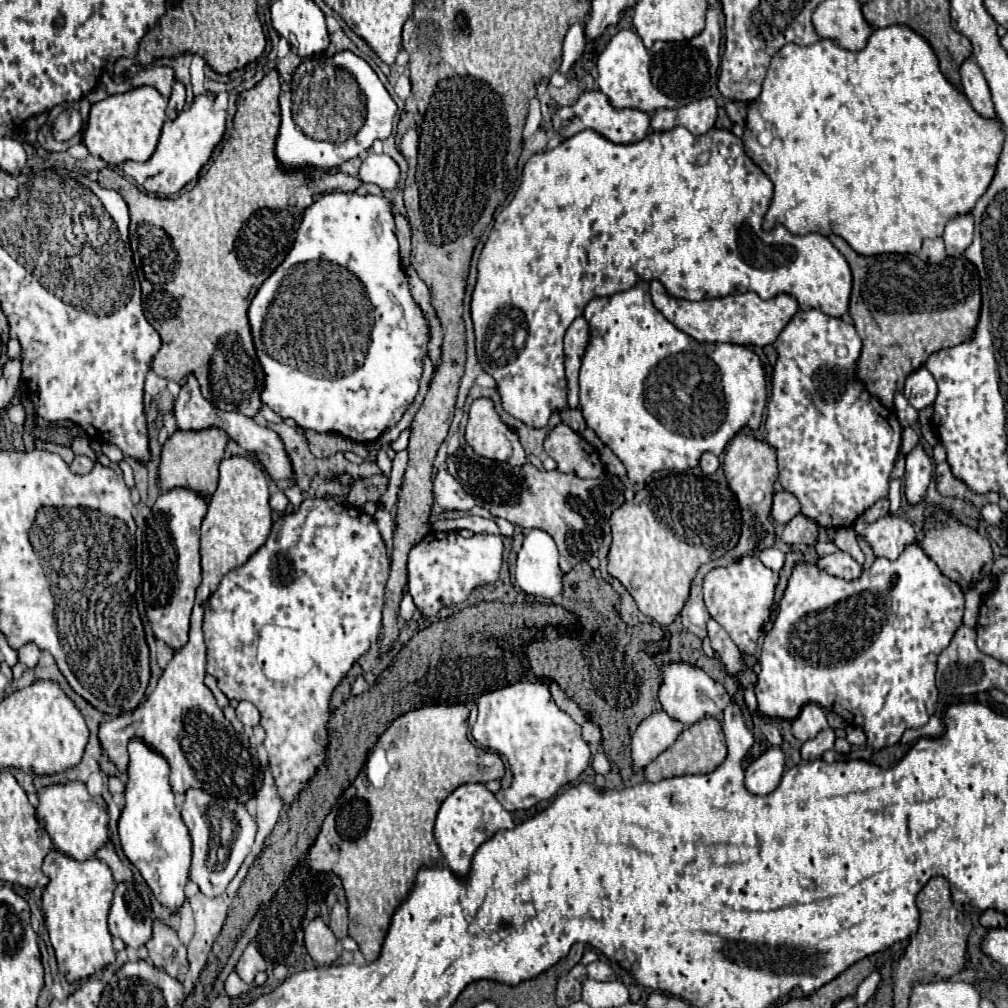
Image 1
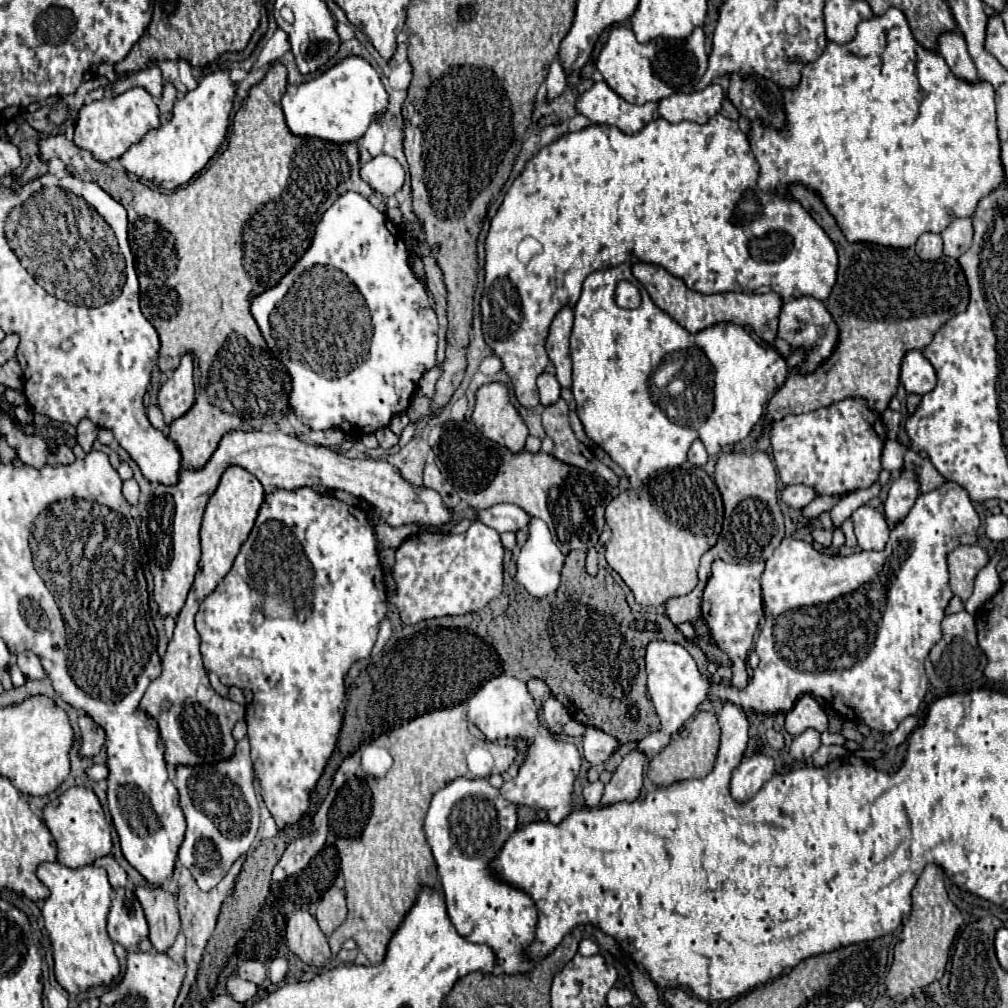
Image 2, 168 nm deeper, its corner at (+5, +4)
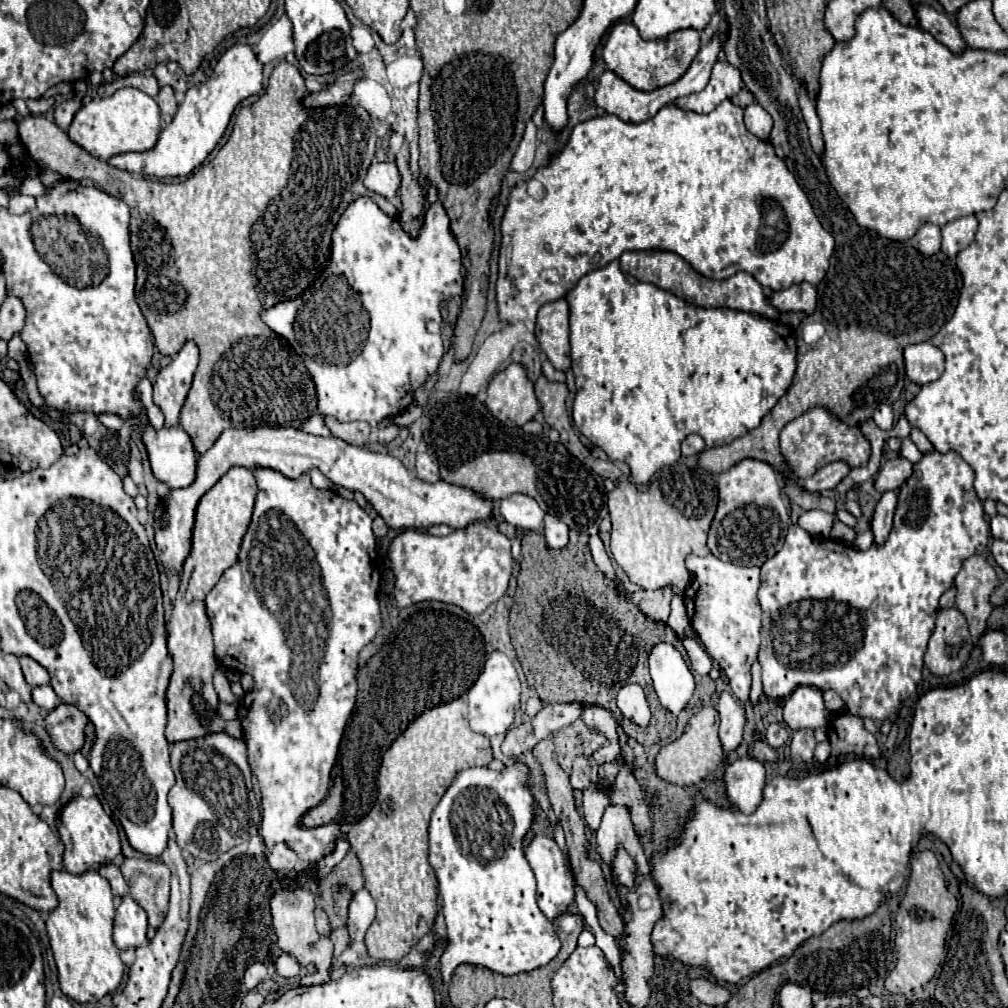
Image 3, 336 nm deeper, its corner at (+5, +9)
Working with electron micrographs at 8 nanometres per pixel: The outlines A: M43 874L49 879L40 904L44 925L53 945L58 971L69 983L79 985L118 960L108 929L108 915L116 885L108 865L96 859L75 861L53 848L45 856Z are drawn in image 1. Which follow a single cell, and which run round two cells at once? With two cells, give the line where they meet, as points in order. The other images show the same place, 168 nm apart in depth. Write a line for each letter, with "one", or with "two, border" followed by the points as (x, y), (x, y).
A: one

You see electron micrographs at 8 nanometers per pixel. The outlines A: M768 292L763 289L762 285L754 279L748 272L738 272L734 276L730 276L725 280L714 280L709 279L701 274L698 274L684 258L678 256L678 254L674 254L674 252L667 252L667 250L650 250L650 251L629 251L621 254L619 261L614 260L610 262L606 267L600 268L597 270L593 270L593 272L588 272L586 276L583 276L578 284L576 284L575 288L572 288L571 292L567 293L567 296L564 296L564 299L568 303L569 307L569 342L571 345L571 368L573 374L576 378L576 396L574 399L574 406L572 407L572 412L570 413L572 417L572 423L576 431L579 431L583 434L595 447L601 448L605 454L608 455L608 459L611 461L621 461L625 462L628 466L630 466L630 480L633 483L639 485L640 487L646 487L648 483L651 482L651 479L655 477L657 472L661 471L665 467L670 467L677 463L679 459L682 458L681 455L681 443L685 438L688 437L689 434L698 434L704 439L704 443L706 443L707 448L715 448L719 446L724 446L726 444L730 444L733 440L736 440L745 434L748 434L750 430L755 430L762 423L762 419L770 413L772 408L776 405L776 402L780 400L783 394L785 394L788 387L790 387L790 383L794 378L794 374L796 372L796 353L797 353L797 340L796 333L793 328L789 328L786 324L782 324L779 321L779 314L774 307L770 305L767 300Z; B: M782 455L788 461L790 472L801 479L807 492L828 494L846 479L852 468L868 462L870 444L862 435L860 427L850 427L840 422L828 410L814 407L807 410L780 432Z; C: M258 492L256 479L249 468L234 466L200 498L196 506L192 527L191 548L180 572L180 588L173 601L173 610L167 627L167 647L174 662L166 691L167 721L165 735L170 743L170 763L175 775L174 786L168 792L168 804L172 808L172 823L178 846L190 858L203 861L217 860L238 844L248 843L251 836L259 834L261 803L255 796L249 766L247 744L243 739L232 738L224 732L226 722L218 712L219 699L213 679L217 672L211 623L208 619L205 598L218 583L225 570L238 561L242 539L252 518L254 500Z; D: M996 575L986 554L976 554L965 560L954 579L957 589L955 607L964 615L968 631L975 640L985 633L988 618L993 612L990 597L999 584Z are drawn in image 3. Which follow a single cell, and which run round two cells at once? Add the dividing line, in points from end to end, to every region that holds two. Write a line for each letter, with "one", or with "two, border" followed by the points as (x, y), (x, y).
A: two, border (619, 261), (618, 265), (624, 272), (669, 289), (695, 305), (731, 307), (778, 320)
B: two, border (851, 468), (842, 459), (836, 459), (826, 463), (802, 480)
C: two, border (217, 732), (208, 731), (195, 738), (180, 739), (170, 744)
D: one

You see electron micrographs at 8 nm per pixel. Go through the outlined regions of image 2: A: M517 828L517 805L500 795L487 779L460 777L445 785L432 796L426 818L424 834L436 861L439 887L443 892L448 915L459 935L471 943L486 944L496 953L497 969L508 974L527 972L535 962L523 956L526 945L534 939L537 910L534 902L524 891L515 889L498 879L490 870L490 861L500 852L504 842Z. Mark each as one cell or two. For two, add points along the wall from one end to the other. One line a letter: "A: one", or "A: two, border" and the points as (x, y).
A: one

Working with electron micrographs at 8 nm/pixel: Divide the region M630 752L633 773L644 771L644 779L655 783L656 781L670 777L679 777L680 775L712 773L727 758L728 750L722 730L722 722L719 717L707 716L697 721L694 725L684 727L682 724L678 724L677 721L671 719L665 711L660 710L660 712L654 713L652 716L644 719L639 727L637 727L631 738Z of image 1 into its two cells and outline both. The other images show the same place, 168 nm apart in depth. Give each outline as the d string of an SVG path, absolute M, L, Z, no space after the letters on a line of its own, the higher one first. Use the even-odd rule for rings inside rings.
M665 713L652 714L641 722L631 738L631 760L633 773L643 771L665 749L673 745L684 726Z
M707 716L694 725L684 727L673 745L665 749L650 765L645 766L644 779L655 783L680 775L709 774L723 763L724 759L727 758L727 753L721 719L716 716Z

